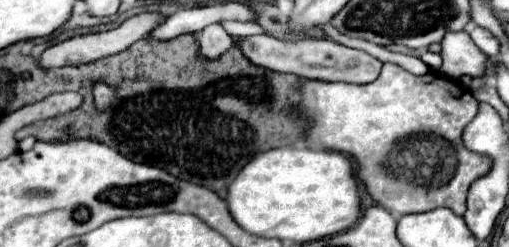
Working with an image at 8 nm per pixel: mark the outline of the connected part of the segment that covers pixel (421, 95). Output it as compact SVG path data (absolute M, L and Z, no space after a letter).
M385 63L381 75L367 85L303 79L303 105L307 105L307 113L311 113L311 121L315 121L315 125L311 125L311 133L307 133L307 141L317 141L327 149L353 155L361 165L357 175L365 183L369 195L379 205L399 211L401 215L423 213L435 207L449 207L453 213L463 215L469 185L487 175L493 163L491 157L469 151L461 141L463 129L477 115L477 99L469 89L463 89L461 83L443 77L441 73L435 75L431 71L423 77L415 77L395 63Z

